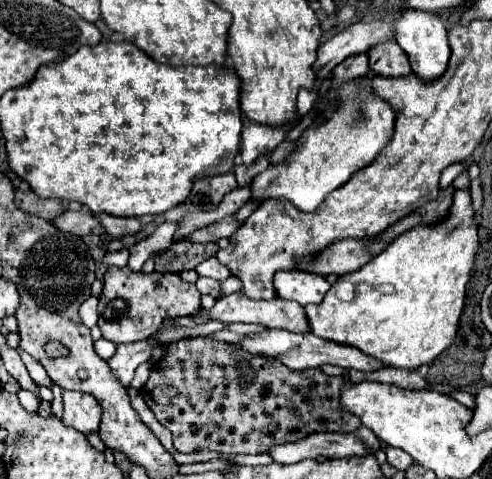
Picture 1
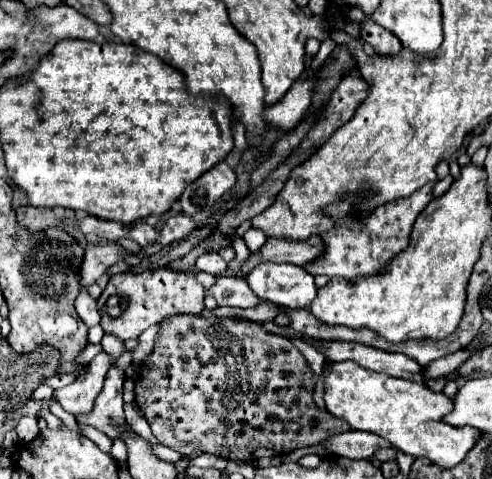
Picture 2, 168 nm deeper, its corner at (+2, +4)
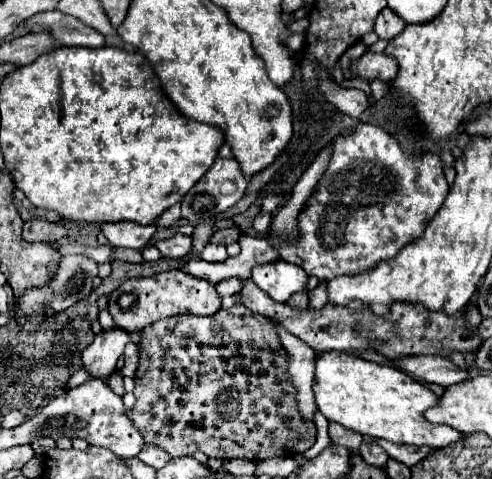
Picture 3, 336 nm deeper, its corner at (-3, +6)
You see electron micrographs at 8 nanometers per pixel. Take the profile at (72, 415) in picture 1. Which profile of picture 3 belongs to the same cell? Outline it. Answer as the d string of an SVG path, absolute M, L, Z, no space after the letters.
M118 327L96 335L94 343L82 351L84 371L92 379L110 377L114 373L118 357L122 355L128 341L130 341L130 335Z

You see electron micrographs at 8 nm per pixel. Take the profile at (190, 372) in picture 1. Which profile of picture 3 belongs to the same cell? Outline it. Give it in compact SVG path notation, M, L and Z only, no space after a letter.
M232 305L230 309L220 309L220 313L214 313L212 317L192 317L192 313L182 313L180 317L168 317L164 321L156 321L144 327L138 347L140 347L140 363L134 375L136 405L134 409L128 411L128 415L144 435L146 443L160 445L172 457L182 457L182 455L192 455L194 451L202 451L208 457L218 457L218 459L244 457L252 461L262 461L270 457L290 457L294 453L304 453L314 445L316 427L312 421L304 421L304 417L300 417L300 411L296 409L296 389L292 389L292 381L288 381L288 357L284 353L284 347L280 345L276 325L272 325L268 317L250 313L250 309L246 309L244 305Z

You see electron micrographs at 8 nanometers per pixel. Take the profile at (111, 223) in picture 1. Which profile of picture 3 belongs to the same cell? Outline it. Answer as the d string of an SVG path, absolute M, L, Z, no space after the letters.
M174 235L170 239L160 239L160 241L152 243L152 245L156 245L156 249L162 253L162 257L176 259L176 257L184 257L184 255L190 253L192 239L186 237L186 235Z

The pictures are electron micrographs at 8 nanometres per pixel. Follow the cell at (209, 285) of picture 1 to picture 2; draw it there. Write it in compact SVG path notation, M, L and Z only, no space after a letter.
M217 277L217 283L209 289L209 293L217 299L219 307L257 307L261 299L247 287L245 279L237 277Z

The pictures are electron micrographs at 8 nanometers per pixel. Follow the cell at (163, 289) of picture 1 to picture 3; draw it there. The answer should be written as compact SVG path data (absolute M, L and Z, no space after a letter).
M182 269L164 271L152 277L134 277L132 281L124 281L110 297L108 297L108 311L116 323L116 327L128 331L130 335L140 333L146 325L166 319L180 313L194 313L194 315L212 315L220 309L220 297L212 283L192 277Z

